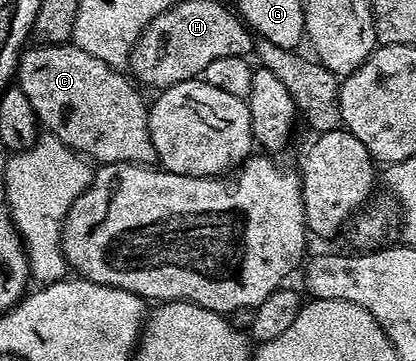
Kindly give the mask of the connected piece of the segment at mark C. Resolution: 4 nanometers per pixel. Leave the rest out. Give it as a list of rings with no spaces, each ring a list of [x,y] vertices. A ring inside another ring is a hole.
[[[34,43],[23,48],[22,56],[18,58],[16,88],[24,91],[24,95],[28,95],[28,103],[32,103],[32,111],[36,111],[39,126],[49,136],[60,139],[60,143],[67,145],[74,153],[98,165],[132,163],[153,166],[158,156],[156,147],[152,147],[152,135],[148,127],[150,118],[148,101],[138,94],[139,86],[126,73],[125,75],[104,59],[88,55],[88,51],[73,43],[64,45]]]

